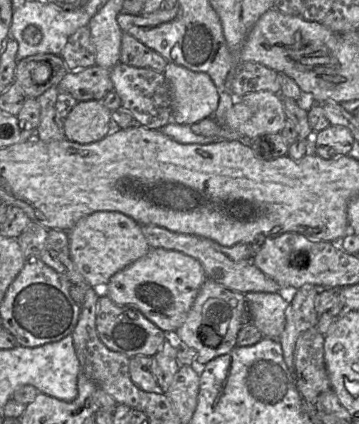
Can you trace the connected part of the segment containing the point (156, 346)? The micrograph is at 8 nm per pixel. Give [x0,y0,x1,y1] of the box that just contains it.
[96,295,165,358]

